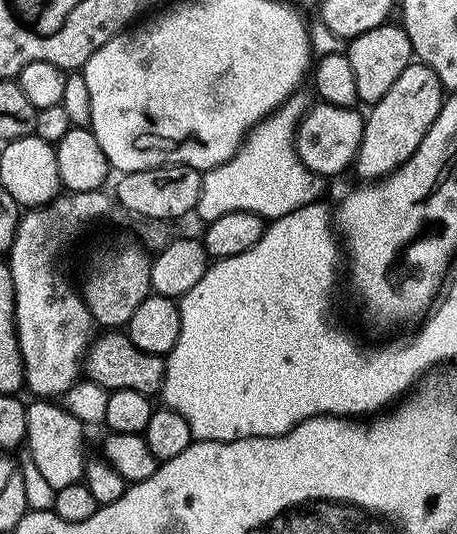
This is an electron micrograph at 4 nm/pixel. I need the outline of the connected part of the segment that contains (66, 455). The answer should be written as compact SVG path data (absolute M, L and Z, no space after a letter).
M34 399L26 408L26 448L44 480L55 492L82 481L85 476L85 424L61 404L50 399Z

